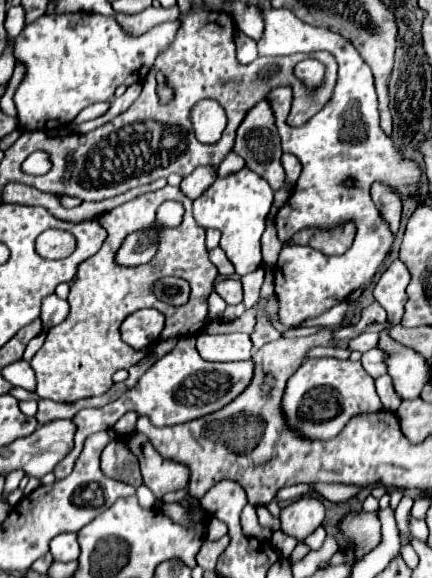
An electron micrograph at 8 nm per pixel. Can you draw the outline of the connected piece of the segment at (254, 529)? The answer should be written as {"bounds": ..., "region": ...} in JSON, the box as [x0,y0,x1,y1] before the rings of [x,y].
{"bounds":[240,505,272,541],"region":[[[246,505],[246,507],[242,509],[240,525],[242,525],[242,529],[244,529],[244,535],[248,535],[248,537],[256,537],[256,539],[260,539],[260,541],[264,541],[264,539],[268,541],[270,535],[272,535],[270,529],[262,529],[262,527],[258,525],[256,509],[254,509],[252,505]]]}

